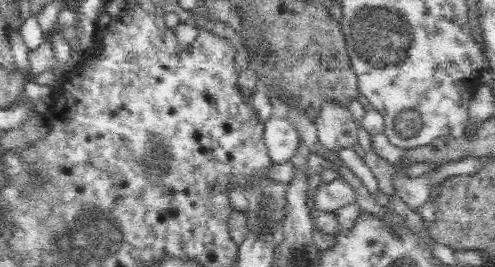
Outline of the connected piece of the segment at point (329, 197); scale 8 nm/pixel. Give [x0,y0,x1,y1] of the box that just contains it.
[310,177,354,212]

